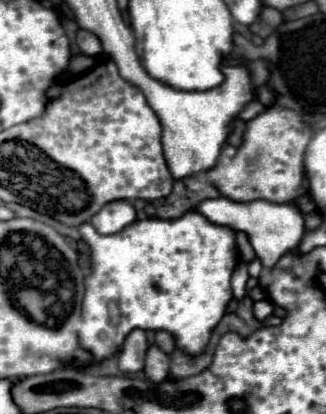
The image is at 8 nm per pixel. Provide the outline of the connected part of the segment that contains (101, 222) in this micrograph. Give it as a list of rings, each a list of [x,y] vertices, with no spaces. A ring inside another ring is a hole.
[[[130,200],[108,202],[90,222],[100,234],[116,234],[136,220],[136,208]]]

